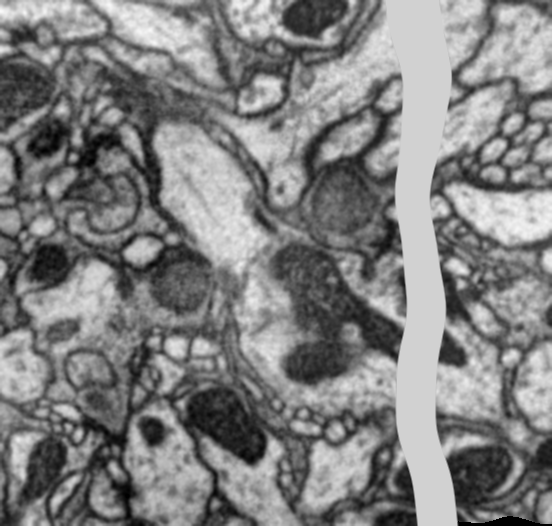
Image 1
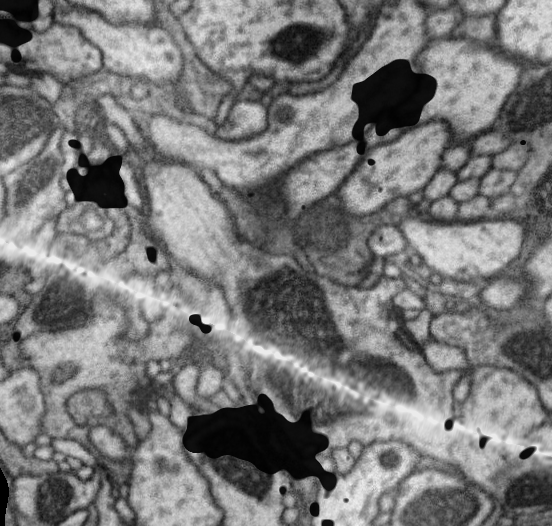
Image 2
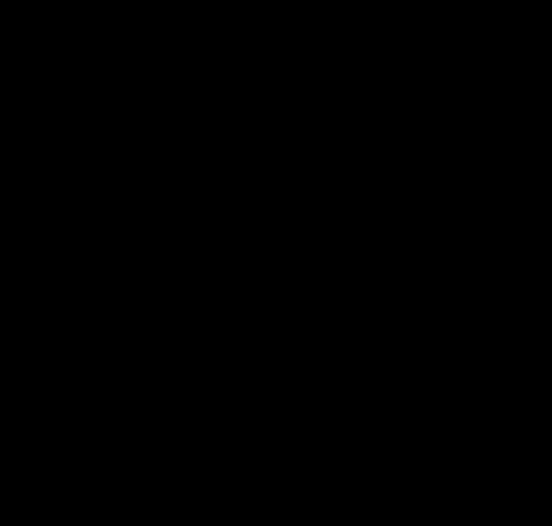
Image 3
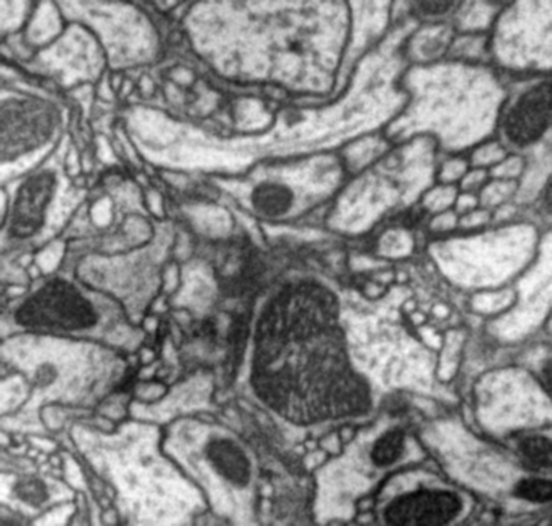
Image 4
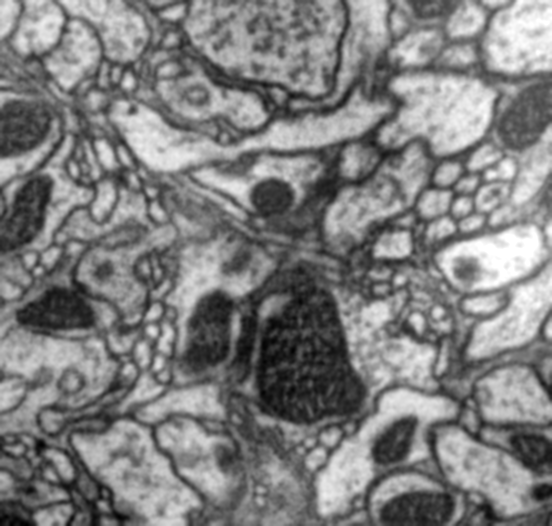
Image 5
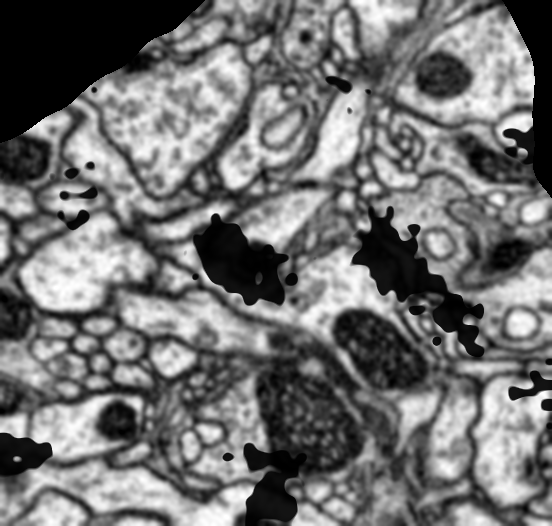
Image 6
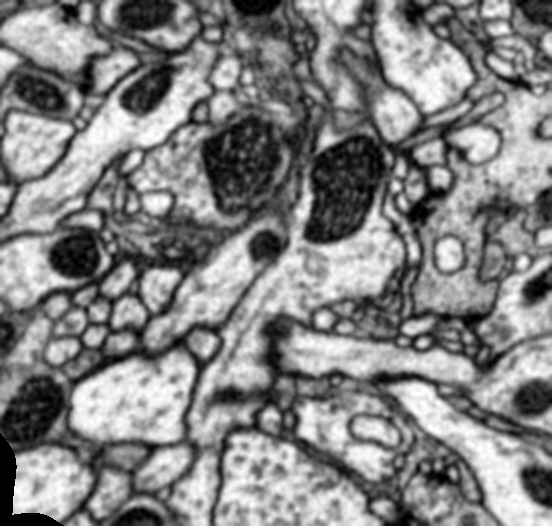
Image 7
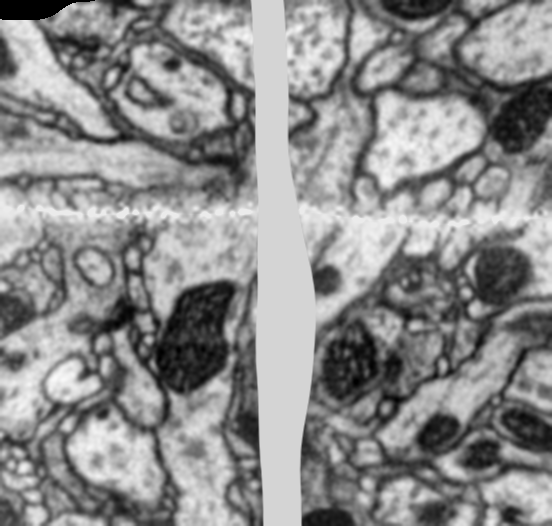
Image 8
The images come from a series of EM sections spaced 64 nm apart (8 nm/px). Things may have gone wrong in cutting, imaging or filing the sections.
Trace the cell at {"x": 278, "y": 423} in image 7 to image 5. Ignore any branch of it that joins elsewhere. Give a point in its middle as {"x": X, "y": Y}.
{"x": 280, "y": 96}

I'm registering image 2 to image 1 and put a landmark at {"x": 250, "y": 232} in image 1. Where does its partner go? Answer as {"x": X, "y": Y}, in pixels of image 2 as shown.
{"x": 235, "y": 263}

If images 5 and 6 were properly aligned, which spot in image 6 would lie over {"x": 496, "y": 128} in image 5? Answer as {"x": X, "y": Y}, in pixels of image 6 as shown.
{"x": 26, "y": 308}

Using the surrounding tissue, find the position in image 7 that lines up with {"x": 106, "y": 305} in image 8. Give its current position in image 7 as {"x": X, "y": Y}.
{"x": 443, "y": 220}

